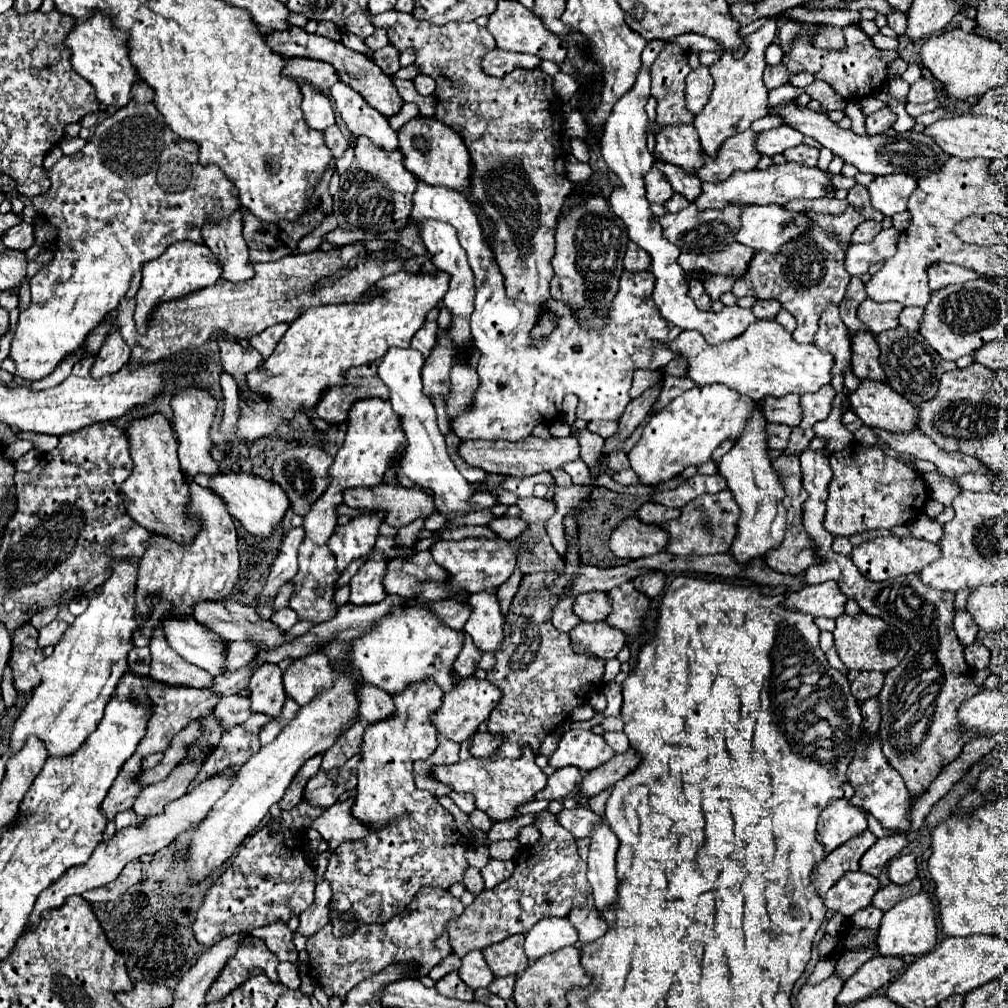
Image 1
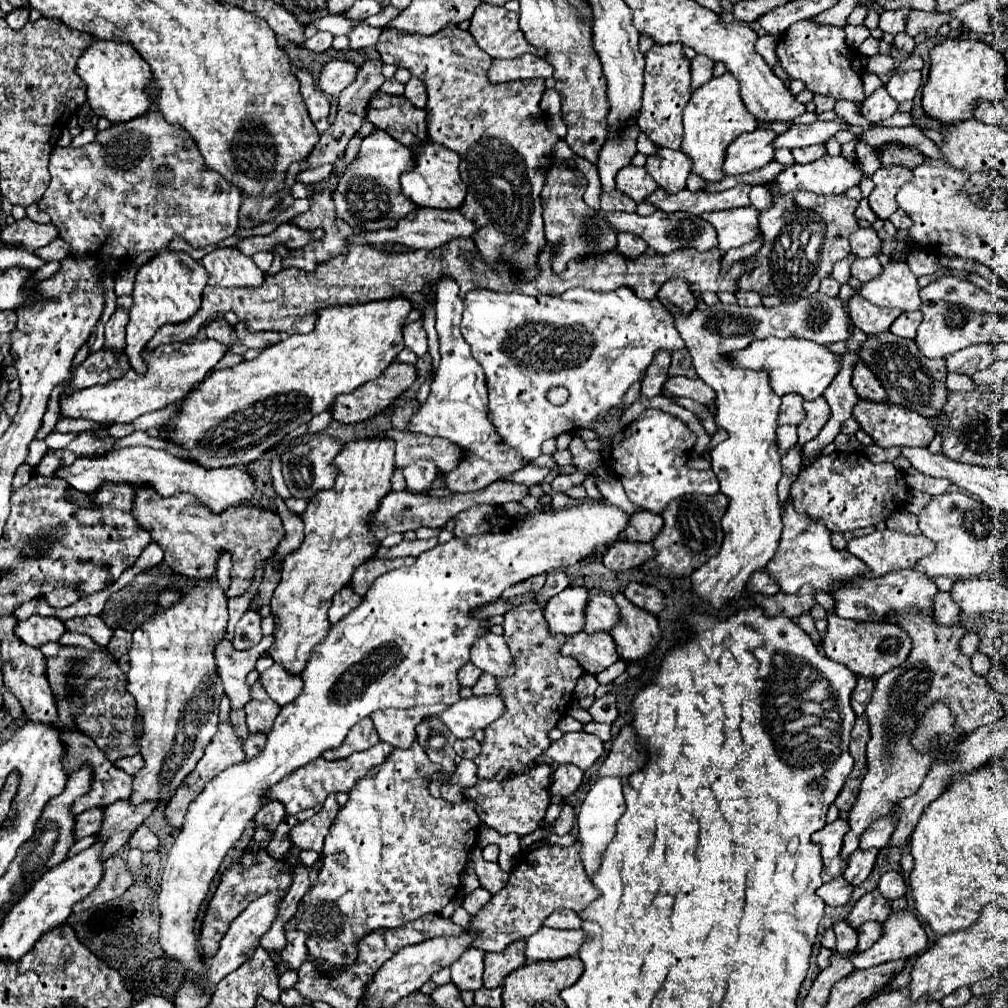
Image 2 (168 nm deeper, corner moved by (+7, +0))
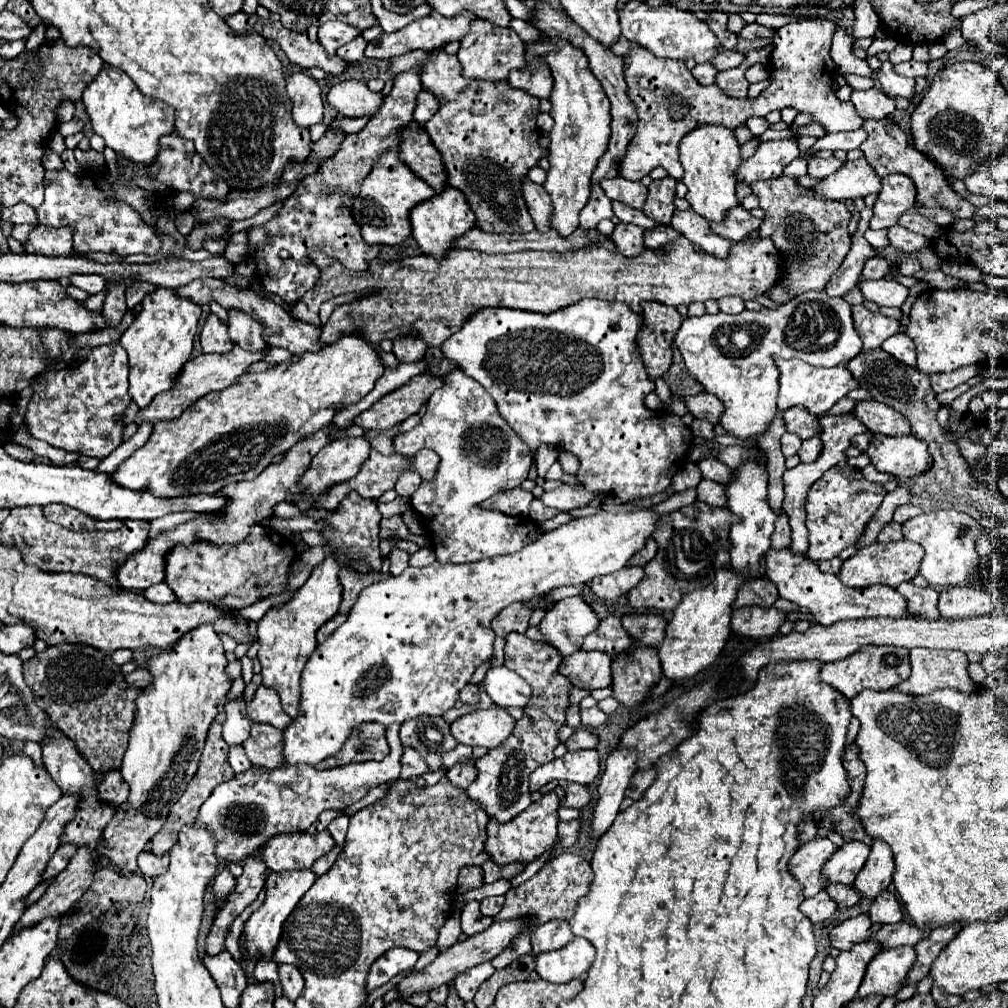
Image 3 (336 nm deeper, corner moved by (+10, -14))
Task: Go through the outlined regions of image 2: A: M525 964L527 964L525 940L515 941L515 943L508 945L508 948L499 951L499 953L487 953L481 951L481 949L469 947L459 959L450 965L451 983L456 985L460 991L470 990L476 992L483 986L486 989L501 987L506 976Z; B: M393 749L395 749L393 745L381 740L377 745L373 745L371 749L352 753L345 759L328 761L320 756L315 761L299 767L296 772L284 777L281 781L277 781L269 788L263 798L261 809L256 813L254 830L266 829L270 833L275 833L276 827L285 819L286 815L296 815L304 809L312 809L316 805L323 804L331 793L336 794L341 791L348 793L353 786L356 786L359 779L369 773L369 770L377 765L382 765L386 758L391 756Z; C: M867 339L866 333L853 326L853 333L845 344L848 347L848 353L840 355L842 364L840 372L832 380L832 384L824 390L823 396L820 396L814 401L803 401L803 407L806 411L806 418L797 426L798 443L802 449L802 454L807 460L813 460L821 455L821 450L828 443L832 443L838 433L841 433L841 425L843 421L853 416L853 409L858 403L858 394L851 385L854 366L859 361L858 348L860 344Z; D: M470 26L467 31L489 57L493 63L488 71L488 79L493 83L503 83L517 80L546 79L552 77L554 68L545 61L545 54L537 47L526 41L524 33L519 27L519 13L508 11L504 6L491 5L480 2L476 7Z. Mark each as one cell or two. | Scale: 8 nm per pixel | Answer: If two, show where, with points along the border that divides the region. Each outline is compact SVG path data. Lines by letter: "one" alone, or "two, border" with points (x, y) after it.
A: two, border (485, 952), (482, 970), (483, 985)
B: two, border (262, 805), (270, 800), (278, 799), (283, 804), (284, 811), (287, 814)
C: two, border (823, 396), (830, 408), (830, 415), (816, 435), (801, 447)
D: two, border (544, 58), (533, 53), (524, 53), (513, 58), (495, 58), (493, 60)

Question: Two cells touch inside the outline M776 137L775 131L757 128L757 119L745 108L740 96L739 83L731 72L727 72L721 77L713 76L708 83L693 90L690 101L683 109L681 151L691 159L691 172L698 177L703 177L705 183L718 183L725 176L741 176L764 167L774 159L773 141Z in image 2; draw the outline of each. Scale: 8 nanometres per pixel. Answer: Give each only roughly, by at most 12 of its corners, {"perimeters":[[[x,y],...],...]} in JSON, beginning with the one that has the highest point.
{"perimeters":[[[732,73],[693,90],[681,151],[705,183],[729,145],[756,129]],[[757,128],[726,151],[725,176],[773,161],[775,131]]]}

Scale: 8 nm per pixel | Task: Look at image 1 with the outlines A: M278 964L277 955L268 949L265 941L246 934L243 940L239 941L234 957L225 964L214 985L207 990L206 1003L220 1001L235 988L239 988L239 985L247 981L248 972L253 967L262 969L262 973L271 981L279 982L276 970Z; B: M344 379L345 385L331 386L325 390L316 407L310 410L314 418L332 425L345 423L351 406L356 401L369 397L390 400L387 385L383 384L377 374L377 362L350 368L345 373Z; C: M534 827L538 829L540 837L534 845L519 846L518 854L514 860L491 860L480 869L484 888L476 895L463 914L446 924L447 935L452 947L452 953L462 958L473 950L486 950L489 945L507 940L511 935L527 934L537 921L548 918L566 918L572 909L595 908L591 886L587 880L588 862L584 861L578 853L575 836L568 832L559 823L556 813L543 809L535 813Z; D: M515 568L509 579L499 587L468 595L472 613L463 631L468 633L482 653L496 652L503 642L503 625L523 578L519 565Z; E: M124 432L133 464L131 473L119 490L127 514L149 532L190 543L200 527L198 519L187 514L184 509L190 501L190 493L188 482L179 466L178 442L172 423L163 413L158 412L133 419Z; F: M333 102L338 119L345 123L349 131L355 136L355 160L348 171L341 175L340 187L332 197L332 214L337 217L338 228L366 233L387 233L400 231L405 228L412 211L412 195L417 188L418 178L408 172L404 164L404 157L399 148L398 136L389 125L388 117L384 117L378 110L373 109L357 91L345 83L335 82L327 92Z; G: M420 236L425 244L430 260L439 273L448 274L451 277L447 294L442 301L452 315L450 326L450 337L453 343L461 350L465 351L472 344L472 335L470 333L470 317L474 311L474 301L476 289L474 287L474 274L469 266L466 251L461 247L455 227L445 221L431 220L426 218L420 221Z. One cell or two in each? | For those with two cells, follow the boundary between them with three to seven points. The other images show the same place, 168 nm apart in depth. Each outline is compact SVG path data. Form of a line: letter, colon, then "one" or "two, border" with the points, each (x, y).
A: one
B: one
C: two, border (514, 860), (512, 873), (506, 879), (501, 880), (493, 887), (484, 888)
D: two, border (497, 588), (498, 606), (505, 617)
E: one
F: two, border (356, 138), (359, 135), (363, 135), (380, 148), (397, 150)
G: one

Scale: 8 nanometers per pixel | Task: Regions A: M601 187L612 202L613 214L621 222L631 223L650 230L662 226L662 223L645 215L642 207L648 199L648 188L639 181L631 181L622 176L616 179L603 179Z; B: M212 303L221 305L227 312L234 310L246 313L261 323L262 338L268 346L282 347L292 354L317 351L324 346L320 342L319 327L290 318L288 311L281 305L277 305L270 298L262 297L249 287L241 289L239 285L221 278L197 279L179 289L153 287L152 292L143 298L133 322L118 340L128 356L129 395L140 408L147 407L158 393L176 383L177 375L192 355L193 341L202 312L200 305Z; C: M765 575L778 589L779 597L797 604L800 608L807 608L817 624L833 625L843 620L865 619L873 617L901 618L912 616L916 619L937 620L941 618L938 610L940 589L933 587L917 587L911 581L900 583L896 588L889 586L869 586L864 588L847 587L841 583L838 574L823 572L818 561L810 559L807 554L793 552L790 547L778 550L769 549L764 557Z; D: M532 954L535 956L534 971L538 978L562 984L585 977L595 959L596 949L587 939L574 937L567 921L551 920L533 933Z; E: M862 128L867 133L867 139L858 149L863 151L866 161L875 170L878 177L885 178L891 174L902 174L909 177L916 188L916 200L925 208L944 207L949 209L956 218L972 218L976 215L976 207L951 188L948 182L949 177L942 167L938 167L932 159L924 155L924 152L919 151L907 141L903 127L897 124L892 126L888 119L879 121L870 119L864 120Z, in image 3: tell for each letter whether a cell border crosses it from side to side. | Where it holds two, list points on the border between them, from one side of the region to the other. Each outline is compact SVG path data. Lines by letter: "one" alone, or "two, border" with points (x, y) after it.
A: two, border (611, 201), (618, 200), (629, 206), (641, 209)
B: two, border (176, 289), (181, 296), (191, 298), (199, 305)
C: two, border (896, 588), (905, 599), (910, 615)
D: two, border (574, 937), (559, 949), (539, 952), (535, 956)
E: one

